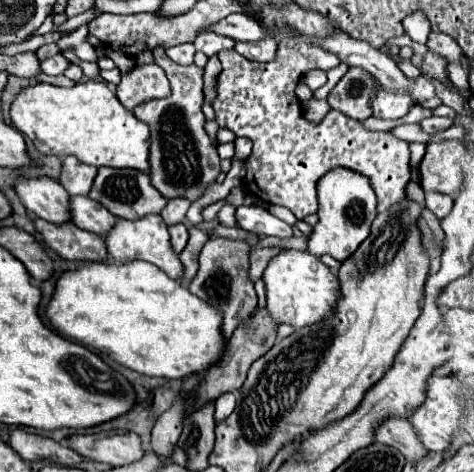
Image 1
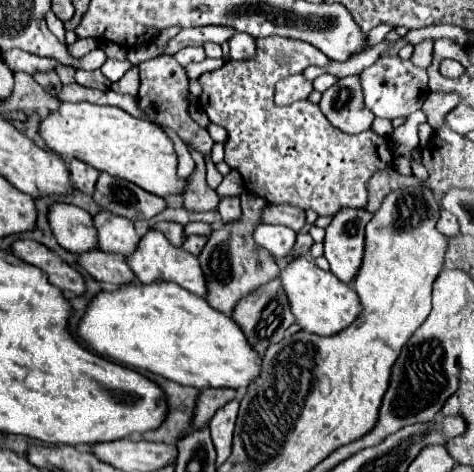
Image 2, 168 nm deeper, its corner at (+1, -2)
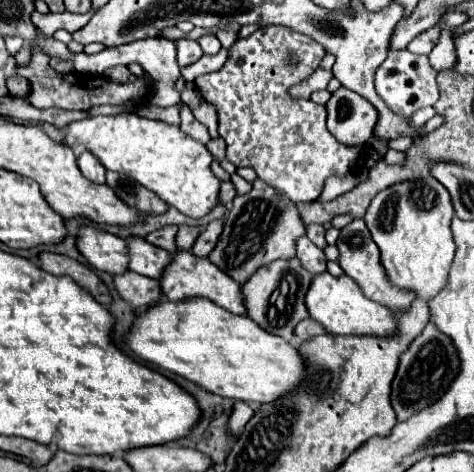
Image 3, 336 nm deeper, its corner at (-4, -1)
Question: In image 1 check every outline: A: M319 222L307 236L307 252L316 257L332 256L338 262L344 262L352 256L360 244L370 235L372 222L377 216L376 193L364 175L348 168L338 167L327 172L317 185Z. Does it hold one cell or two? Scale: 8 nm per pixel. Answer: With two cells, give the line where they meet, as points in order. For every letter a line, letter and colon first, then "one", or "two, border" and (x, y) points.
A: one

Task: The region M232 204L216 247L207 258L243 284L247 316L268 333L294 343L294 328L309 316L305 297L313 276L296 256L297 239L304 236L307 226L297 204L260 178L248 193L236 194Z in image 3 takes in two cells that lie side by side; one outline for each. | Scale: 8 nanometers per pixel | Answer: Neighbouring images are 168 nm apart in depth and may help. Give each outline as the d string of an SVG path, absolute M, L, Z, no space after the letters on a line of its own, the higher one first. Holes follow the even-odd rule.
M257 178L248 193L236 194L232 204L216 247L207 257L224 273L243 284L263 265L296 256L297 239L304 236L307 226L297 204L284 193Z
M298 256L290 259L277 259L269 265L263 265L242 286L247 304L247 316L250 316L268 333L294 343L294 328L297 323L309 316L305 297L312 280L312 273L303 267Z

